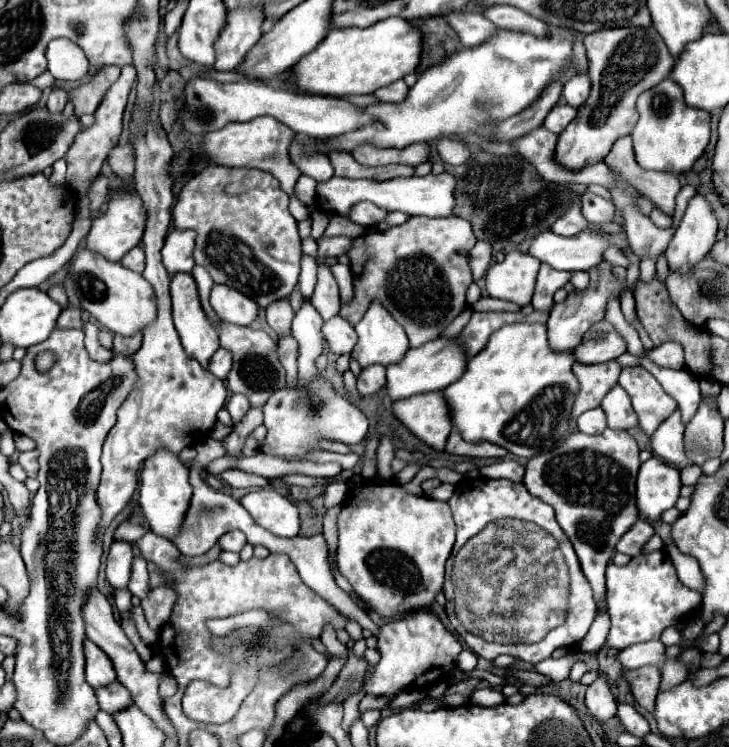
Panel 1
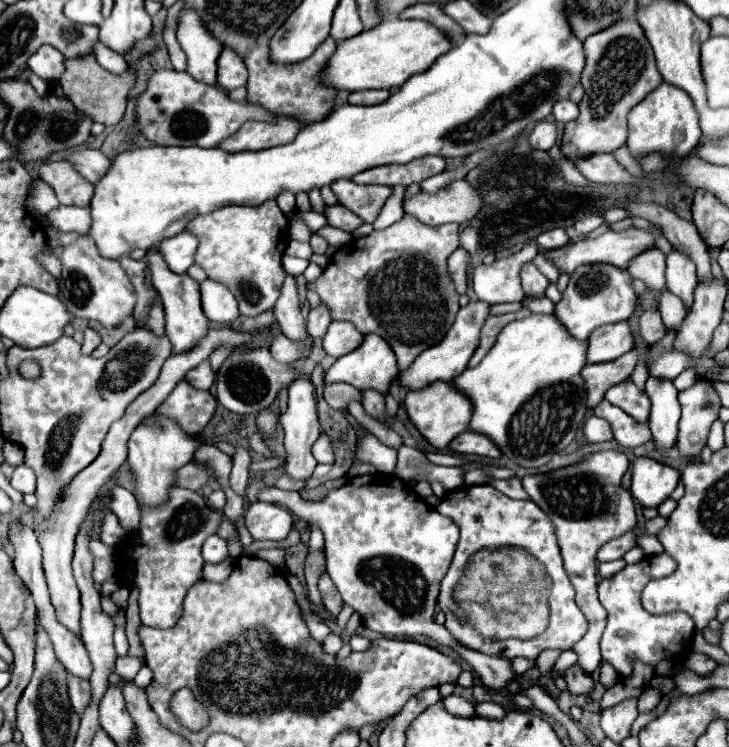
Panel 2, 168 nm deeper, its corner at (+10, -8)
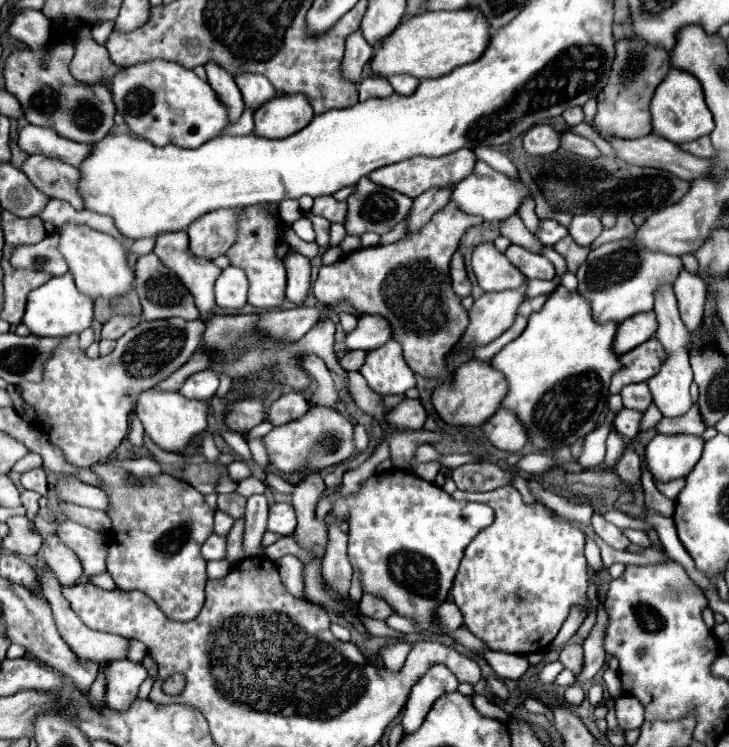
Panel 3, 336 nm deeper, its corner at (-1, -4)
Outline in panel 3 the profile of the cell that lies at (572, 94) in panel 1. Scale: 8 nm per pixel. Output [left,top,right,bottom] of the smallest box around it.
[562,108,584,126]

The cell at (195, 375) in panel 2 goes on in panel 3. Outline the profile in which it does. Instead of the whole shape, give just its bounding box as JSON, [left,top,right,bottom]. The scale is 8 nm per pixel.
[180,370,218,400]

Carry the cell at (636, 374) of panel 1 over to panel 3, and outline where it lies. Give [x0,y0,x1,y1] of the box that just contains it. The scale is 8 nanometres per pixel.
[620,382,652,412]

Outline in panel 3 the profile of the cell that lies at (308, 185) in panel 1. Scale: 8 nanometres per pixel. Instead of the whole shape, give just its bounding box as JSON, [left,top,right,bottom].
[312,196,346,222]

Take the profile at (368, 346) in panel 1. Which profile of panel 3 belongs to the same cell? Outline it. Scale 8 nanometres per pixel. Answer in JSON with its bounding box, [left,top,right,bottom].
[360,340,416,396]

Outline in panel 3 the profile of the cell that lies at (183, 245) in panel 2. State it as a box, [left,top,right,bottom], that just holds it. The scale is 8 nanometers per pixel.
[188,208,240,260]

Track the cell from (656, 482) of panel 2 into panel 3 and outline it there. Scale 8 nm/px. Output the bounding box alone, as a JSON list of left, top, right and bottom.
[646,434,704,480]

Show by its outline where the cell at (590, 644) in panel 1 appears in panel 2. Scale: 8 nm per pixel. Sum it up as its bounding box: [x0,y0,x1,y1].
[555,650,577,670]

